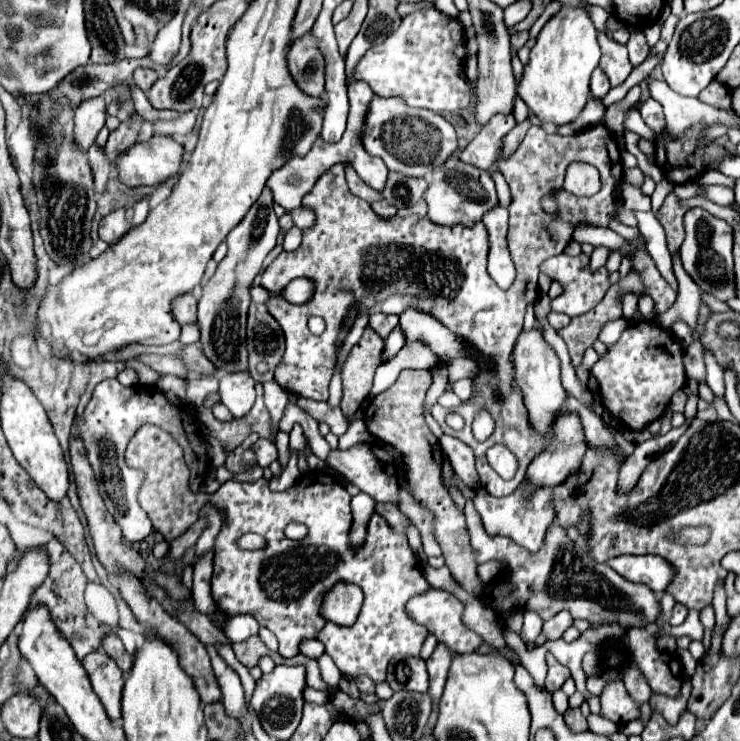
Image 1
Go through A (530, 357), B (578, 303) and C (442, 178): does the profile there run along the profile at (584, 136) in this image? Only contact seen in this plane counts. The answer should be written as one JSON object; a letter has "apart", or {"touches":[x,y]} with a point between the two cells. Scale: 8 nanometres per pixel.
{"A":{"touches":[523,392]},"B":{"touches":[546,259]},"C":{"touches":[450,225]}}

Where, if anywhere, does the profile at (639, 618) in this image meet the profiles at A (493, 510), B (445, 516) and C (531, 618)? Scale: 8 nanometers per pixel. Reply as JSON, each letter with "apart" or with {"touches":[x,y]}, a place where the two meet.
{"A":{"touches":[507,536]},"B":{"touches":[468,538]},"C":{"touches":[536,612]}}

